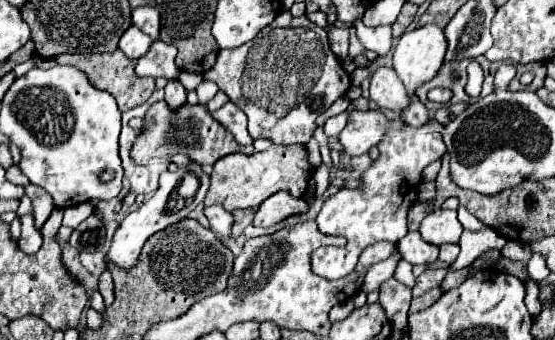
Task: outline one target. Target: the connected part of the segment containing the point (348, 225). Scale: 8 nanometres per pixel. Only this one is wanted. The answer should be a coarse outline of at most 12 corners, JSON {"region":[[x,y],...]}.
{"region":[[435,118],[379,142],[361,188],[341,188],[317,216],[343,248],[313,254],[337,280],[379,240],[407,234],[423,170],[445,154]]}

